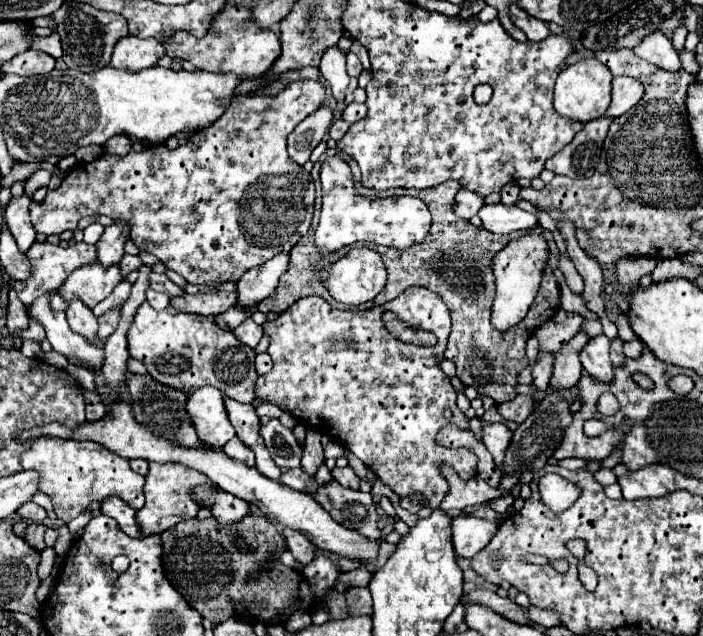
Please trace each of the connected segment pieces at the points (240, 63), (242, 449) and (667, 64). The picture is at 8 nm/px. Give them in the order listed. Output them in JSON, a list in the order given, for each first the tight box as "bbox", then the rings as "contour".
[{"bbox":[183,7,281,81],"contour":[[[225,7],[219,15],[215,15],[203,39],[183,41],[183,51],[183,55],[209,55],[209,73],[235,73],[241,81],[247,81],[257,79],[269,71],[273,61],[281,55],[281,43],[271,29],[261,29],[253,25],[249,9]]]},{"bbox":[223,437,255,467],"contour":[[[233,437],[231,441],[227,441],[227,443],[223,445],[223,453],[225,453],[227,457],[235,459],[235,461],[241,461],[241,463],[245,463],[245,465],[249,465],[249,467],[255,467],[255,455],[253,455],[253,451],[247,449],[237,437]]]},{"bbox":[633,33,681,71],"contour":[[[651,33],[633,51],[635,51],[635,55],[647,59],[649,63],[653,63],[653,65],[657,65],[657,67],[661,67],[665,71],[681,69],[679,55],[673,49],[673,45],[671,45],[671,41],[667,39],[665,33]]]}]

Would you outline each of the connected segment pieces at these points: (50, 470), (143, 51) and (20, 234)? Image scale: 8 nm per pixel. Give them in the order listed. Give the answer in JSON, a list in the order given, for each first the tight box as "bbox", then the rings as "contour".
[{"bbox":[21,437,145,523],"contour":[[[39,437],[33,443],[33,447],[23,453],[21,463],[23,463],[23,469],[39,471],[41,475],[39,489],[53,499],[55,513],[63,523],[69,523],[71,519],[75,519],[89,503],[103,501],[113,495],[123,499],[135,511],[139,511],[145,503],[145,497],[143,497],[145,477],[135,473],[129,467],[129,461],[125,457],[93,441],[67,441],[67,439],[55,439],[55,437]]]},{"bbox":[111,37,165,71],"contour":[[[125,37],[117,41],[113,49],[111,67],[125,67],[131,71],[139,71],[145,67],[155,67],[161,57],[165,57],[165,47],[157,39]]]},{"bbox":[5,195,37,253],"contour":[[[21,195],[21,197],[13,197],[5,207],[5,223],[11,235],[15,237],[21,253],[27,253],[27,249],[35,243],[35,235],[37,235],[31,225],[29,205],[31,205],[31,199],[27,195]]]}]

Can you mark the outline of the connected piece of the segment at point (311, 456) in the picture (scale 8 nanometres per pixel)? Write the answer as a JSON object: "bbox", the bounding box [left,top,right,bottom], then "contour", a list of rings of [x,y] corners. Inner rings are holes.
{"bbox":[301,429,325,475],"contour":[[[315,429],[307,431],[307,439],[305,439],[303,449],[305,451],[303,451],[303,463],[301,463],[301,467],[305,469],[308,475],[315,475],[317,467],[325,461],[323,449],[321,449],[321,435]]]}

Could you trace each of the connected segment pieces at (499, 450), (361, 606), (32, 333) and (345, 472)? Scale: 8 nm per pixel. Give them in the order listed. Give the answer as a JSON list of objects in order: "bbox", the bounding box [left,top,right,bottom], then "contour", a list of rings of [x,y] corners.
[{"bbox":[481,423,511,465],"contour":[[[483,423],[481,425],[481,435],[487,451],[493,455],[495,463],[501,465],[505,449],[511,441],[511,431],[503,423]]]},{"bbox":[347,587,371,615],"contour":[[[351,587],[347,589],[347,607],[349,615],[371,613],[371,593],[367,587]]]},{"bbox":[17,317,45,341],"contour":[[[29,317],[29,329],[27,331],[19,331],[17,333],[23,339],[35,339],[35,341],[43,341],[45,339],[45,329],[39,321],[35,321],[33,317]]]},{"bbox":[331,465,359,489],"contour":[[[347,465],[345,469],[333,469],[331,471],[331,475],[333,475],[333,479],[337,479],[343,487],[349,487],[349,489],[359,489],[359,477],[355,475],[355,471]]]}]

